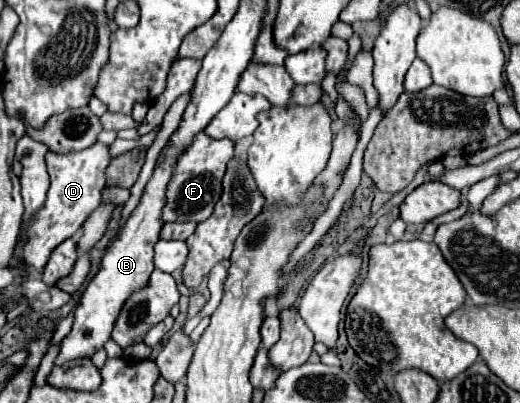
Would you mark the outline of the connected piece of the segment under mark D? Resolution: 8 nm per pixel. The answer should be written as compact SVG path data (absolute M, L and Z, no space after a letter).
M96 143L86 151L78 151L74 155L54 155L46 153L46 165L50 175L50 187L44 207L34 215L26 231L24 247L16 247L16 255L36 271L42 271L50 253L66 239L74 237L84 219L94 211L102 199L102 189L106 187L106 167L110 163L110 147L104 143Z

